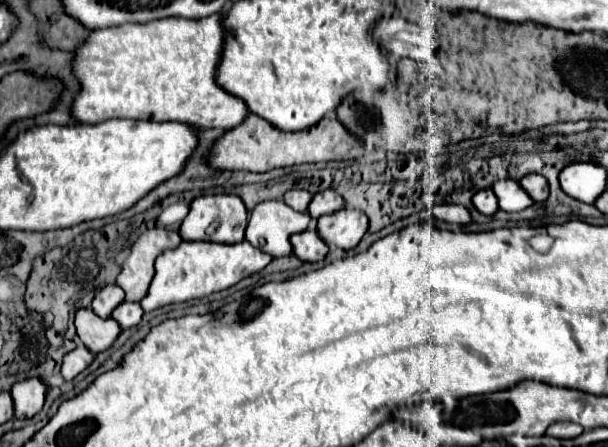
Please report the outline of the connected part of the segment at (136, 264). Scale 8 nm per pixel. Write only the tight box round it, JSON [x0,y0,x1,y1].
[117,229,181,301]

